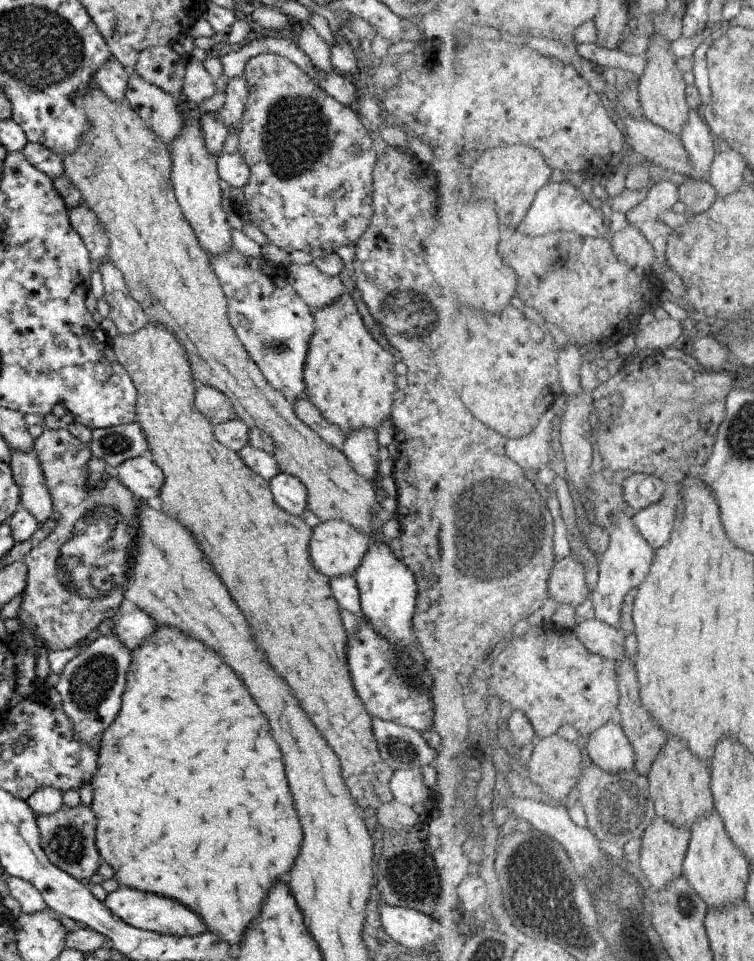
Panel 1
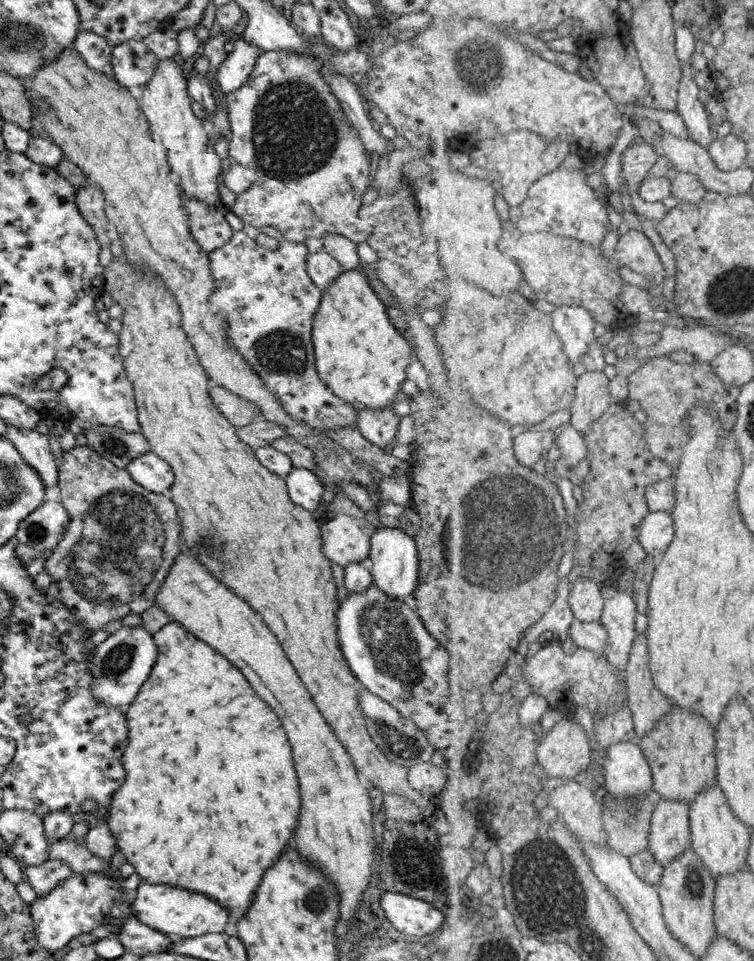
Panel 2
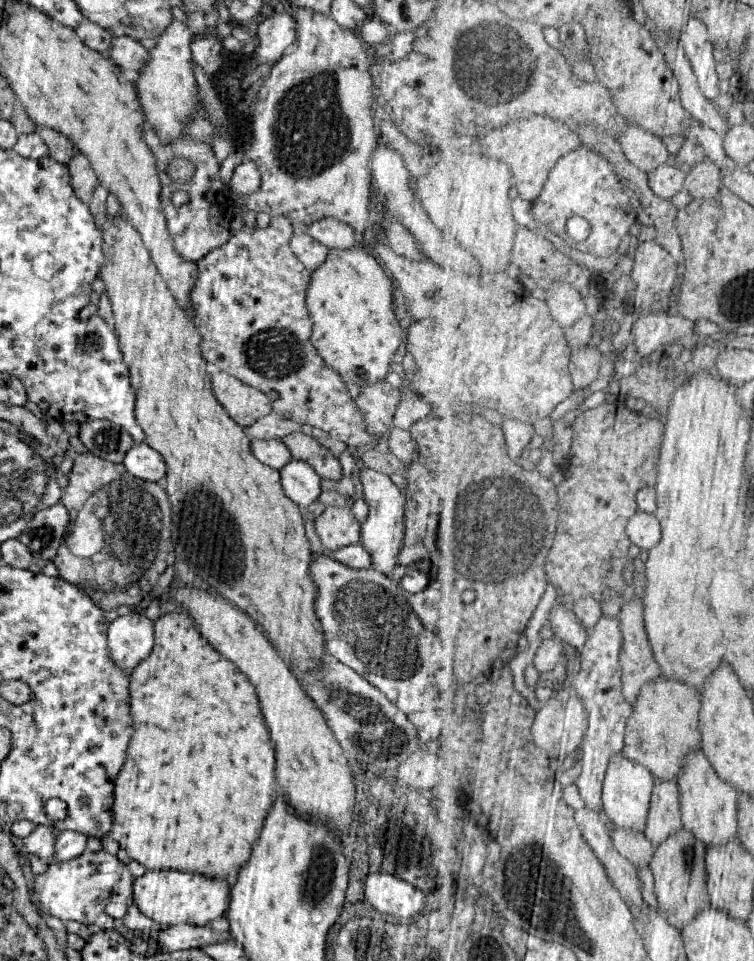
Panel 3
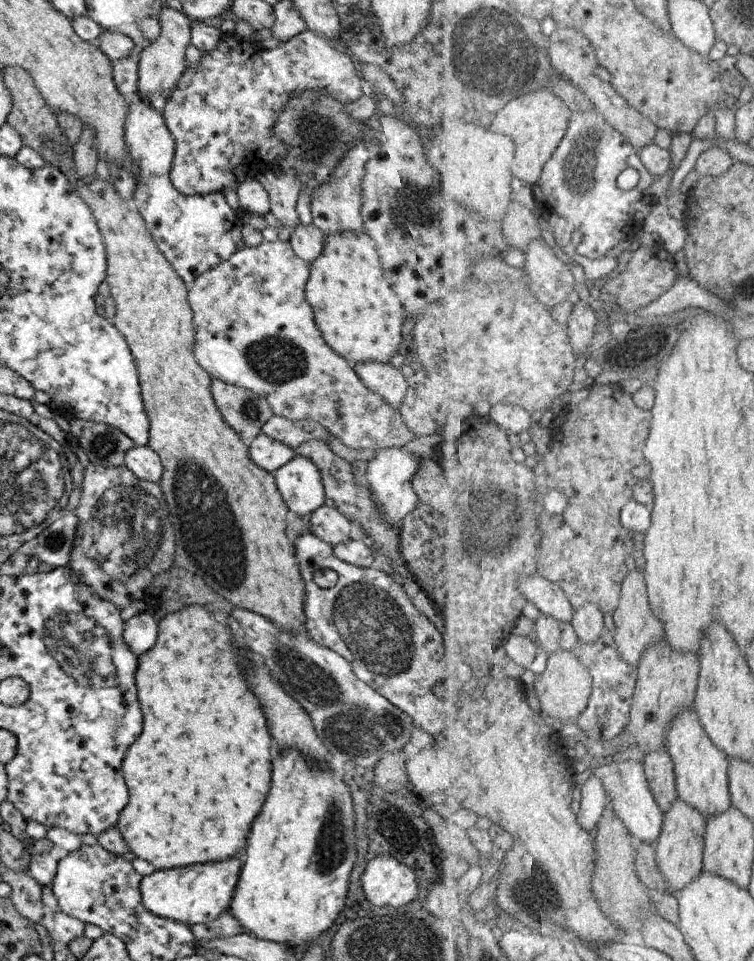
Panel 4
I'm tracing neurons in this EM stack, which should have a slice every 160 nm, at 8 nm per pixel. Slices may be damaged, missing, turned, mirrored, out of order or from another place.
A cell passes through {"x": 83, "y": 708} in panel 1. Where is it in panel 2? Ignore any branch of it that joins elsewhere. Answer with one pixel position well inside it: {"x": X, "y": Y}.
{"x": 123, "y": 663}

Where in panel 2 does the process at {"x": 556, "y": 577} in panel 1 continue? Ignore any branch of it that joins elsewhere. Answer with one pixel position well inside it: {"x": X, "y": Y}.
{"x": 588, "y": 605}

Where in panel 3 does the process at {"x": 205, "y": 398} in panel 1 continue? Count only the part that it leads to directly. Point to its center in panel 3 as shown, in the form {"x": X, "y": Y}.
{"x": 244, "y": 404}

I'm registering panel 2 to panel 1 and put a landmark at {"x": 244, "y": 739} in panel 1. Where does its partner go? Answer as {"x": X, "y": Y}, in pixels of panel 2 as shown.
{"x": 252, "y": 742}

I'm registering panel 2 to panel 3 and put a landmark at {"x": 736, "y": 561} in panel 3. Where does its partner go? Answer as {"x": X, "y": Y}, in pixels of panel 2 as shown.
{"x": 744, "y": 564}

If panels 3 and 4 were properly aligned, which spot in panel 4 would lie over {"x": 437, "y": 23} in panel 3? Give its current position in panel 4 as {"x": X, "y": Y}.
{"x": 435, "y": 15}

